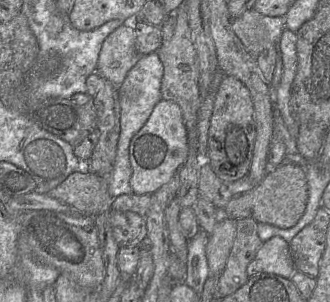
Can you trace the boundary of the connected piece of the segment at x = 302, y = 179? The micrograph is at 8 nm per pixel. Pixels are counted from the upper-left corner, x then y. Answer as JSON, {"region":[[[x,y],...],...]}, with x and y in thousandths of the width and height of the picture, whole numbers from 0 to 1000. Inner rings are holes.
{"region":[[[861,536],[836,556],[818,556],[797,596],[764,629],[706,652],[679,695],[688,725],[761,722],[779,738],[873,758],[888,752],[921,709],[930,659],[933,616],[921,553],[882,536]]]}

